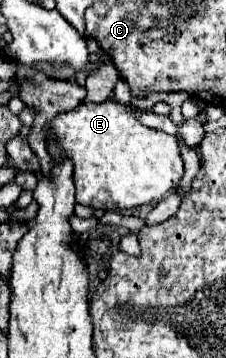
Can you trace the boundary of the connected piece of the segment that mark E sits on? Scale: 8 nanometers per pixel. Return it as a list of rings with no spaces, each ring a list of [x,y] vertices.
[[[108,99],[104,103],[80,103],[74,111],[66,111],[50,121],[52,131],[56,133],[58,147],[48,145],[52,157],[70,157],[74,161],[74,185],[76,185],[76,201],[80,205],[88,205],[94,209],[134,209],[146,205],[150,201],[160,201],[172,195],[184,175],[184,161],[180,155],[178,139],[174,135],[144,127],[132,115],[126,115],[124,105],[116,99]]]

